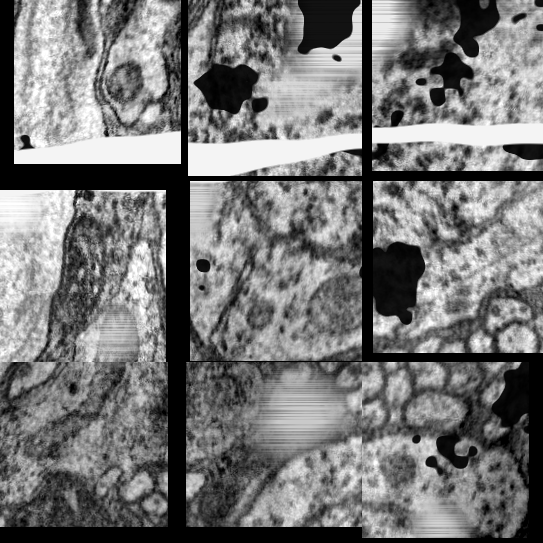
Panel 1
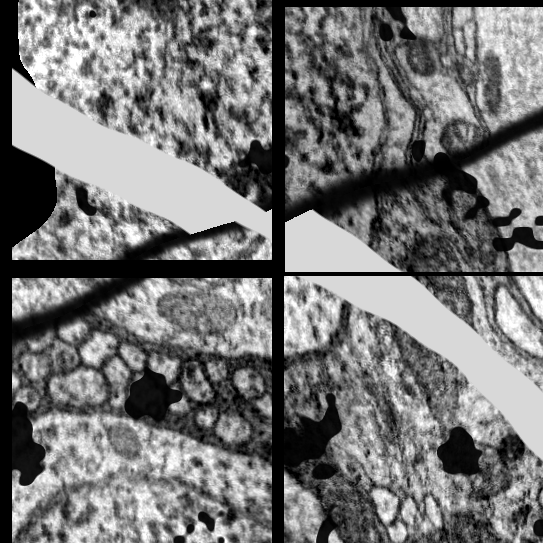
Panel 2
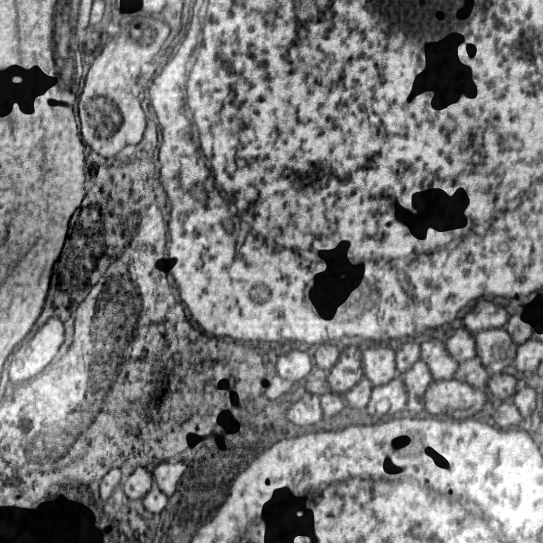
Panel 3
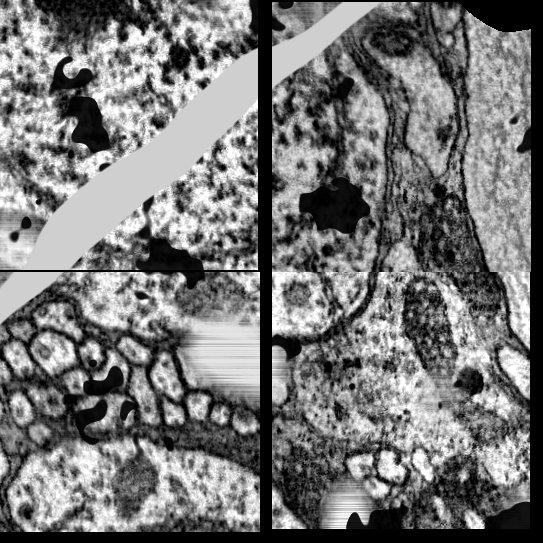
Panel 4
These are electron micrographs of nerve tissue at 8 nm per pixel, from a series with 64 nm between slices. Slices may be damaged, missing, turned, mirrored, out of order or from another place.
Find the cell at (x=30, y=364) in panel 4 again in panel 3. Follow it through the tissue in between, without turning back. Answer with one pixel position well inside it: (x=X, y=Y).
(x=528, y=356)

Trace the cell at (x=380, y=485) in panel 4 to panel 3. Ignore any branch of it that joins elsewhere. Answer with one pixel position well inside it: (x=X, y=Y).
(x=155, y=501)

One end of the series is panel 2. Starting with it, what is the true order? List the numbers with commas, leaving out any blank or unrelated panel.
2, 3, 1, 4

